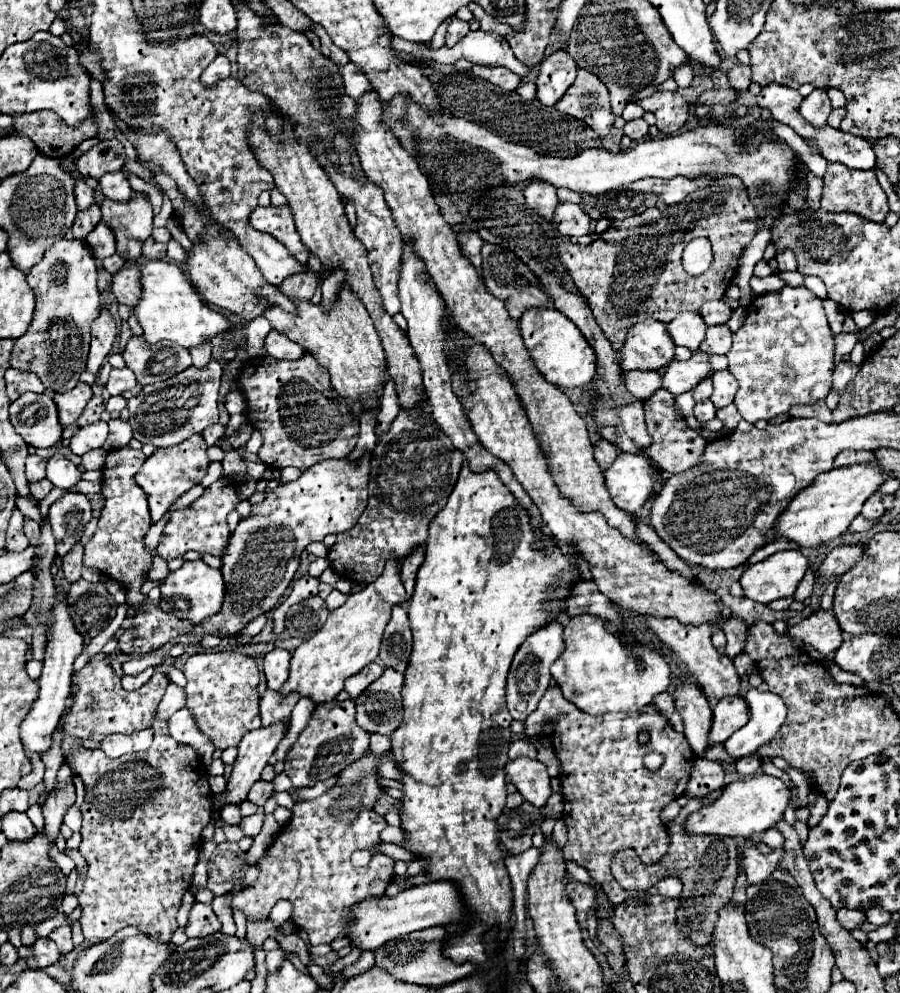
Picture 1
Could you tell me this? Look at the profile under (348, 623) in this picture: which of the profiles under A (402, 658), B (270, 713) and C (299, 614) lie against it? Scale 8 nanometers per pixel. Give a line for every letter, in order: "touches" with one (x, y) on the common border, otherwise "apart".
A: touches (385, 627)
B: touches (290, 692)
C: touches (318, 628)

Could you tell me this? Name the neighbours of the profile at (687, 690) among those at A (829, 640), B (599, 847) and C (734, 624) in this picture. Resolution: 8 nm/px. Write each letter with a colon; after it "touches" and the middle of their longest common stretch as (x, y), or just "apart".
A: apart
B: touches (689, 744)
C: apart

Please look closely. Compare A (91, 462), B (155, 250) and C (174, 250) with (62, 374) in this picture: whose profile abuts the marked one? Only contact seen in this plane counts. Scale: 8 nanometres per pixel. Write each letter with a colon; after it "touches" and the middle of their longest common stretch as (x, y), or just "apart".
A: apart
B: apart
C: apart

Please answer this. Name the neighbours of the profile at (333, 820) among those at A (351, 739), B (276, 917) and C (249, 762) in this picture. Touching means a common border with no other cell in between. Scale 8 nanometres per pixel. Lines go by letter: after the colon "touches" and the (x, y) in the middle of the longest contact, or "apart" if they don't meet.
A: touches (351, 763)
B: touches (278, 902)
C: apart

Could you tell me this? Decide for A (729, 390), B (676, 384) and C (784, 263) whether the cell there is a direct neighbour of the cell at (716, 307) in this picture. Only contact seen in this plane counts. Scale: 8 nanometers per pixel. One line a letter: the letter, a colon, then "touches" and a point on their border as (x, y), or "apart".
A: apart
B: apart
C: apart

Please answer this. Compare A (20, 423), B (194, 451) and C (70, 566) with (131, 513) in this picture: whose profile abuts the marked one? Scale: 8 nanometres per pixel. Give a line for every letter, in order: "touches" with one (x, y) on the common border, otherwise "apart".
A: apart
B: touches (143, 491)
C: touches (83, 555)

